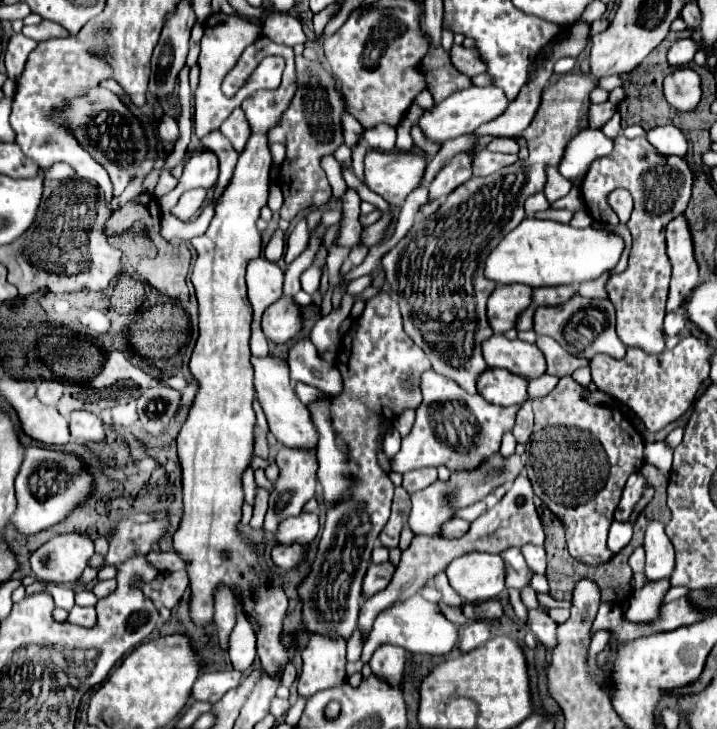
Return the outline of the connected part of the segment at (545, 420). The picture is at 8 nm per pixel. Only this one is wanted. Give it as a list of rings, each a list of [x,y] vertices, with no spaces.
[[[565,376],[547,396],[531,400],[535,428],[527,446],[525,472],[535,496],[565,526],[571,556],[587,566],[599,566],[613,556],[607,550],[607,532],[627,478],[643,464],[645,444],[619,408],[589,404],[585,390],[577,380]]]

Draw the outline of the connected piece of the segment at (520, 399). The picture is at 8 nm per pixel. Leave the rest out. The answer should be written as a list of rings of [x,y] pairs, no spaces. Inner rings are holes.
[[[487,368],[477,382],[479,394],[487,398],[487,402],[499,406],[513,406],[527,402],[529,400],[527,384],[529,382],[525,378],[515,376],[509,370],[501,368]]]

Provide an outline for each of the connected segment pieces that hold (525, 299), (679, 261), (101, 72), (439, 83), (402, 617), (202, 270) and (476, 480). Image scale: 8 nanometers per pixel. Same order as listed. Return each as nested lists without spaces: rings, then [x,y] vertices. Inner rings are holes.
[[[505,284],[493,290],[487,304],[487,316],[495,332],[503,334],[515,328],[519,314],[533,306],[531,292],[533,288],[525,284]]]
[[[683,214],[667,226],[667,256],[673,266],[667,312],[675,312],[687,302],[693,288],[699,284],[699,268],[693,258],[693,240]]]
[[[55,38],[39,42],[37,48],[29,54],[25,70],[17,80],[17,92],[13,96],[11,108],[11,126],[17,134],[15,144],[23,150],[27,158],[31,158],[39,166],[39,172],[45,172],[57,162],[73,164],[81,178],[105,182],[97,185],[108,202],[113,200],[113,184],[109,180],[109,174],[79,144],[71,128],[63,120],[59,120],[57,114],[61,114],[71,100],[81,98],[89,88],[97,88],[101,82],[109,80],[111,74],[113,64],[109,54],[95,54],[75,38]]]
[[[443,48],[435,50],[435,54],[427,54],[427,58],[423,60],[421,70],[427,78],[427,90],[431,92],[433,100],[437,104],[443,102],[445,98],[449,98],[449,94],[471,86],[471,78],[461,74],[451,64],[451,56]],[[427,70],[431,70],[431,74],[427,74]]]
[[[415,594],[407,602],[397,602],[397,606],[391,606],[391,610],[385,610],[383,614],[379,614],[369,638],[365,640],[365,644],[362,646],[360,660],[352,664],[346,664],[347,676],[361,672],[363,666],[369,663],[373,652],[381,644],[395,644],[395,646],[401,646],[401,648],[405,648],[409,652],[415,652],[415,654],[445,656],[453,648],[459,646],[459,626],[455,626],[451,620],[447,620],[437,604],[427,602],[419,594]]]
[[[257,38],[249,50],[243,52],[237,66],[231,70],[231,74],[239,74],[239,84],[245,76],[251,74],[251,70],[257,68],[257,64],[265,56],[283,56],[285,58],[285,72],[279,88],[275,90],[257,90],[251,98],[243,100],[241,108],[249,120],[251,136],[245,144],[245,150],[239,154],[239,162],[235,166],[233,178],[223,190],[223,194],[215,200],[215,216],[211,226],[205,234],[191,238],[189,244],[197,250],[197,262],[193,266],[193,286],[199,300],[199,340],[195,344],[193,356],[191,356],[191,374],[199,382],[199,392],[195,396],[193,408],[189,412],[187,422],[183,424],[179,436],[177,436],[177,450],[179,460],[183,468],[183,516],[179,530],[173,536],[173,548],[187,564],[189,574],[189,616],[197,626],[211,626],[213,624],[213,596],[219,584],[225,584],[235,594],[235,588],[241,590],[241,604],[243,611],[252,616],[259,623],[256,631],[257,656],[262,667],[270,676],[282,675],[283,669],[288,662],[288,652],[281,645],[279,637],[283,628],[285,612],[287,612],[287,596],[281,588],[273,586],[267,578],[263,566],[257,560],[257,548],[251,538],[245,538],[239,532],[241,522],[241,506],[243,506],[243,488],[241,478],[247,466],[253,458],[253,438],[255,438],[255,412],[253,412],[253,366],[251,366],[251,352],[249,352],[249,338],[251,338],[251,320],[253,320],[253,308],[247,300],[247,286],[245,286],[245,268],[247,262],[261,254],[261,234],[255,226],[259,218],[261,206],[267,204],[269,194],[269,172],[271,172],[271,150],[269,150],[269,130],[275,128],[283,116],[283,110],[289,108],[295,92],[297,92],[297,74],[295,74],[295,62],[293,62],[293,48],[279,46],[273,40]]]
[[[495,452],[489,458],[485,458],[475,470],[457,470],[455,474],[449,476],[447,482],[437,480],[431,486],[411,494],[413,508],[411,508],[411,516],[409,516],[409,528],[415,534],[439,536],[441,534],[441,526],[447,520],[455,518],[457,510],[467,508],[467,506],[483,500],[487,494],[495,492],[495,488],[499,488],[501,484],[513,482],[521,472],[523,472],[523,462],[521,462],[519,454],[511,454],[509,458],[503,458],[499,452]]]

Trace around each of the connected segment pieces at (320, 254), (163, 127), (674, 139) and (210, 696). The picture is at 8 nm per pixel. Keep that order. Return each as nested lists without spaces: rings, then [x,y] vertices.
[[[319,248],[317,254],[315,254],[315,260],[311,264],[311,268],[301,274],[301,288],[307,294],[313,294],[313,292],[319,290],[319,278],[321,278],[321,268],[325,264],[325,256],[327,256],[327,250]]]
[[[164,114],[161,118],[159,133],[163,140],[174,140],[176,143],[180,138],[178,122],[174,117]]]
[[[675,126],[653,128],[647,132],[647,140],[655,146],[655,150],[659,150],[659,154],[665,154],[665,156],[673,154],[673,156],[685,158],[689,148],[683,132]]]
[[[237,670],[201,674],[193,686],[193,698],[198,701],[217,702],[228,690],[239,686],[239,682],[241,682],[241,672]]]

